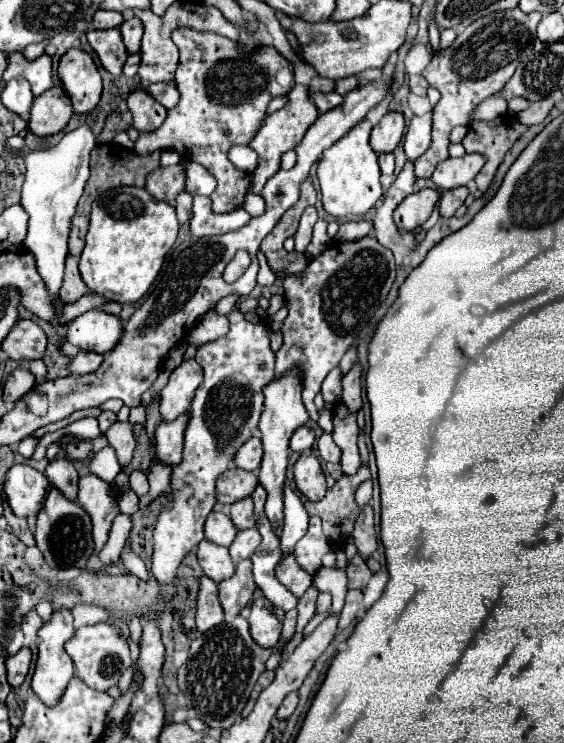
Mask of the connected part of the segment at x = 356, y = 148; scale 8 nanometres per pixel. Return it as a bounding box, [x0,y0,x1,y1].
[317,120,383,218]

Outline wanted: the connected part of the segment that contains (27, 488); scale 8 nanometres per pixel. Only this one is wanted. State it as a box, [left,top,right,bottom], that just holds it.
[5,464,49,516]

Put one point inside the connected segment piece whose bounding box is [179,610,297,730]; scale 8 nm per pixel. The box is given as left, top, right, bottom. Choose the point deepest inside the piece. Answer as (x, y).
(224, 664)

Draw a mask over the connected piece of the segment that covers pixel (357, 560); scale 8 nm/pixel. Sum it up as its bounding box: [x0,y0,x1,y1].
[347,554,371,588]

